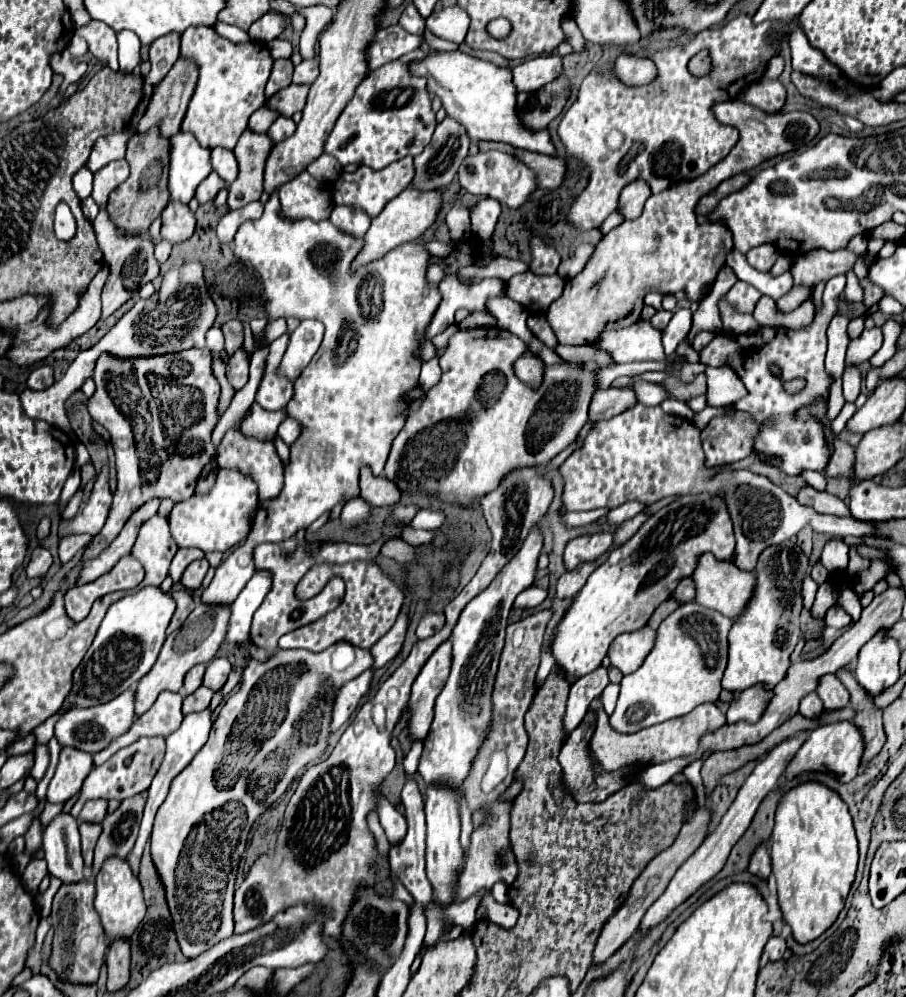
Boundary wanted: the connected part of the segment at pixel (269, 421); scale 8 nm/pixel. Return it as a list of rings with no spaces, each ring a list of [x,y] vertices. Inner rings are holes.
[[[253,404],[251,414],[243,420],[241,430],[249,436],[273,436],[279,424],[287,418],[287,412],[265,412],[261,406]]]

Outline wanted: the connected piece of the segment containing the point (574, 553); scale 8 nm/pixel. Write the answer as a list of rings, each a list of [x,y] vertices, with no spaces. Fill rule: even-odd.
[[[599,532],[599,534],[589,534],[569,540],[565,546],[567,570],[573,570],[577,564],[595,560],[597,556],[605,554],[611,548],[611,542],[613,542],[611,532]]]

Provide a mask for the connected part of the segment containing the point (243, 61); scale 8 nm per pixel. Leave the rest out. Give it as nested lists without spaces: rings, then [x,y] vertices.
[[[191,26],[183,32],[181,56],[197,60],[199,66],[197,90],[191,98],[181,130],[193,132],[197,140],[209,148],[225,146],[233,150],[241,132],[247,128],[249,116],[265,104],[265,84],[273,66],[267,44],[257,44],[253,40],[233,44],[219,36],[211,26]]]

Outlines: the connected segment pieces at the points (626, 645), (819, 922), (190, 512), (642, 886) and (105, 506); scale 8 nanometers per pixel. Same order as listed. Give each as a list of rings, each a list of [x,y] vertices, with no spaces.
[[[643,626],[635,632],[619,634],[609,648],[611,666],[619,668],[621,674],[635,672],[653,650],[655,638],[657,638],[657,632],[649,626]]]
[[[805,782],[789,790],[781,798],[775,814],[775,828],[771,836],[771,860],[773,860],[773,876],[777,880],[779,908],[783,912],[785,924],[791,926],[793,938],[799,944],[817,940],[827,928],[831,928],[831,924],[837,920],[839,912],[843,910],[857,872],[857,860],[859,860],[857,838],[847,804],[833,790],[829,790],[819,782]]]
[[[221,468],[209,492],[195,494],[189,500],[173,506],[169,514],[171,534],[179,546],[195,546],[199,550],[229,550],[249,534],[251,512],[259,506],[259,502],[251,500],[257,500],[255,480],[247,474],[241,474],[239,470],[235,472],[229,468]]]
[[[699,806],[697,812],[693,814],[693,818],[689,822],[683,824],[677,840],[667,848],[663,850],[661,854],[657,854],[649,864],[647,868],[641,872],[639,880],[633,882],[633,888],[625,900],[625,904],[607,920],[607,924],[603,926],[601,934],[599,934],[599,940],[597,940],[597,946],[593,950],[593,962],[591,966],[597,966],[597,964],[603,964],[607,958],[611,958],[637,930],[639,922],[641,922],[641,916],[647,912],[647,908],[657,900],[657,896],[661,896],[661,892],[667,888],[669,880],[673,878],[673,874],[677,872],[677,868],[699,848],[699,844],[705,840],[705,836],[709,834],[709,822],[711,822],[711,810],[707,810],[705,806]]]
[[[105,464],[97,474],[93,494],[89,502],[79,510],[75,518],[59,524],[59,536],[67,536],[71,532],[87,532],[91,536],[103,528],[107,514],[111,508],[111,490],[109,490],[109,466]]]

